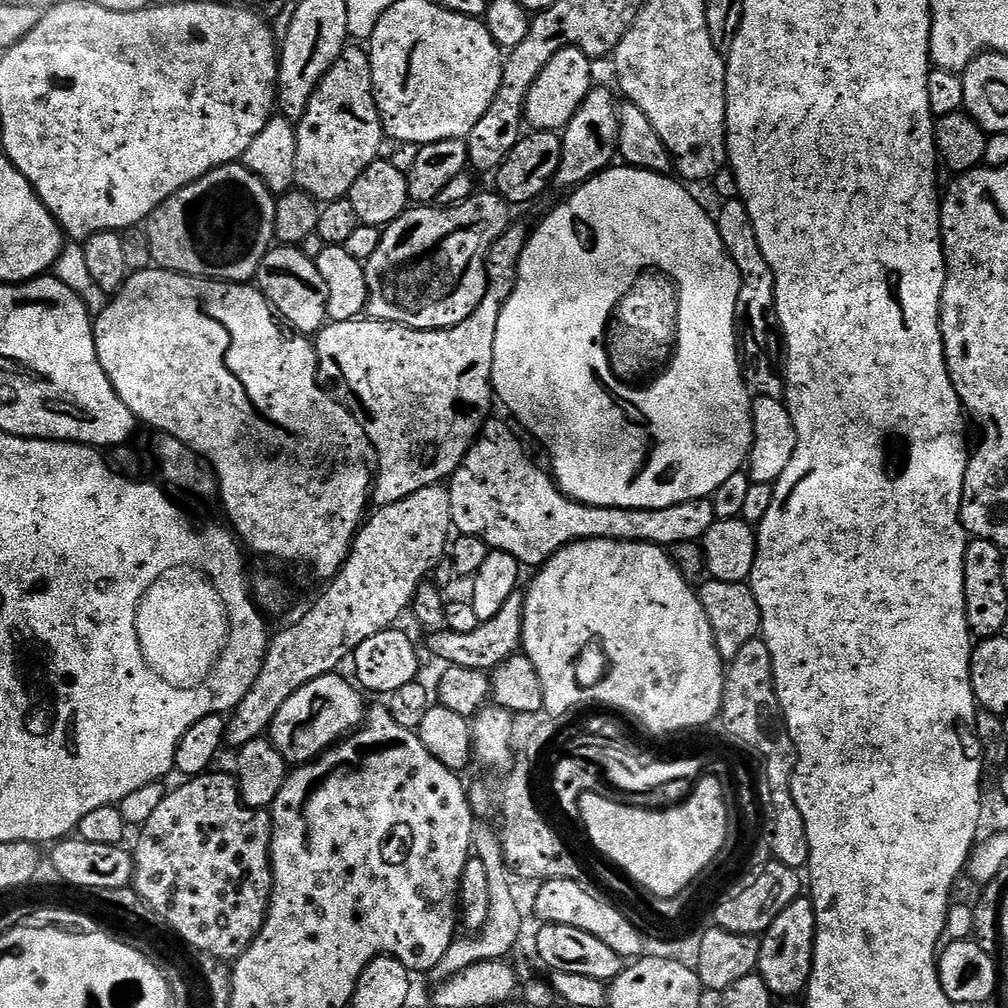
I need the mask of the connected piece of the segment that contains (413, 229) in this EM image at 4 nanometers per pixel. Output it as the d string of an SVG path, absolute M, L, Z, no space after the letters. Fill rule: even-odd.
M477 191L461 204L451 208L439 206L412 206L380 233L378 250L363 261L368 287L367 315L373 320L389 320L408 328L434 330L453 328L458 322L466 322L488 289L484 273L484 261L488 248L509 226L509 205L495 191Z

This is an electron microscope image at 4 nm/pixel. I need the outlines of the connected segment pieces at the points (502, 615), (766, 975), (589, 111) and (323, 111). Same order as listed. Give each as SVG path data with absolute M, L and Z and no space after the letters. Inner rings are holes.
M517 590L509 596L509 600L489 621L480 623L470 634L442 631L431 633L427 637L428 648L433 657L444 659L453 668L478 670L485 674L491 673L502 662L517 655L521 647L522 614L524 613L524 592Z
M801 894L762 934L760 941L760 967L758 974L770 986L773 997L796 996L805 991L812 973L816 919L814 906L807 895Z
M593 87L582 102L582 106L578 106L574 118L570 118L568 125L562 129L560 138L562 160L558 162L555 187L575 190L593 176L599 176L617 159L620 142L620 113L618 99L616 100L617 93L613 92L608 88Z
M346 46L342 50L342 54L338 54L338 62L334 62L334 66L330 66L330 70L322 78L322 82L314 90L314 94L310 98L310 102L306 106L306 114L302 114L302 118L296 124L296 141L298 142L298 154L294 157L294 178L296 179L296 188L305 192L307 196L312 197L317 202L327 202L330 200L342 200L349 195L354 182L358 181L359 175L372 163L374 163L381 155L380 147L386 144L384 134L384 123L380 120L380 111L376 105L376 96L372 92L372 57L367 51L364 52L360 46Z

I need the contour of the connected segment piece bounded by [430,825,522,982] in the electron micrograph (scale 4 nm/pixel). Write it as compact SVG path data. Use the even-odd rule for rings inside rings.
M477 825L473 829L473 853L486 869L490 893L488 917L479 932L465 935L465 940L457 938L452 941L450 950L442 954L442 962L438 962L438 966L434 966L430 973L431 979L434 978L433 981L436 982L449 980L454 974L475 964L481 964L487 960L504 960L508 955L513 955L518 934L522 930L522 917L518 914L516 904L513 903L513 897L510 895L508 876L511 869L505 862L503 839L499 831L488 826Z

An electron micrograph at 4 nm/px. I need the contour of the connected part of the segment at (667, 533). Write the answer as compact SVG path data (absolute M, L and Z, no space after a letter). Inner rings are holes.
M495 418L485 420L476 439L469 446L466 458L462 458L458 470L447 485L453 529L459 535L483 540L489 549L513 555L525 569L536 570L560 548L579 540L621 540L671 546L678 542L703 541L710 526L717 521L714 506L708 498L682 502L665 508L615 508L583 504L571 500L545 469L544 472L532 461L531 454L524 449L523 442L512 433L512 428L506 421Z

